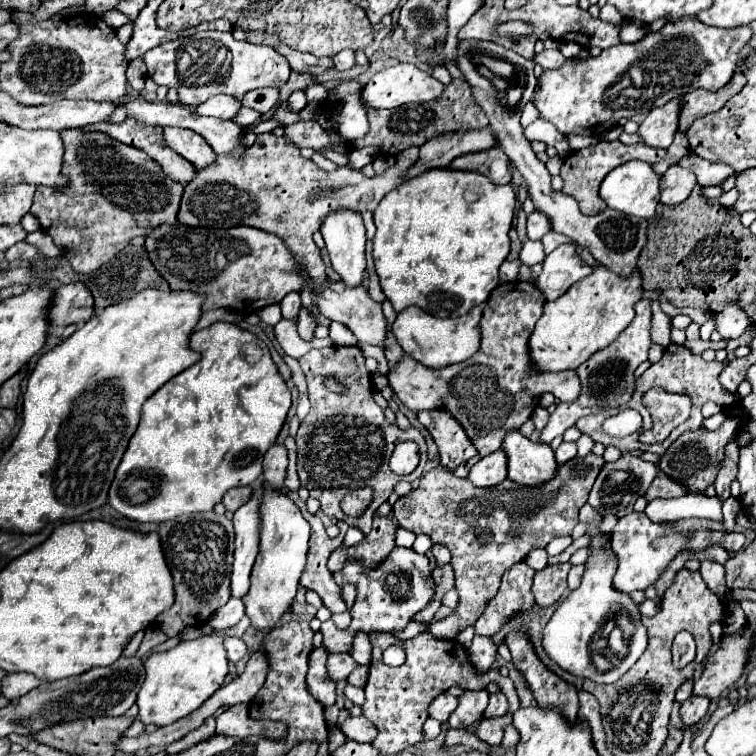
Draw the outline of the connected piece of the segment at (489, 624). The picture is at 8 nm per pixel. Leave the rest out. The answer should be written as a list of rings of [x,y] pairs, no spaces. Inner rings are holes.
[[[525,561],[515,563],[515,567],[503,575],[499,593],[491,599],[491,603],[487,603],[485,613],[475,623],[475,635],[493,637],[513,615],[531,611],[535,605],[531,593],[533,575],[535,571]]]

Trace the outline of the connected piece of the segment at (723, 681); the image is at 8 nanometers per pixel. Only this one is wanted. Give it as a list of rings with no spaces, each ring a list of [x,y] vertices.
[[[749,631],[723,639],[721,649],[709,657],[703,675],[695,681],[693,695],[717,699],[725,689],[729,689],[741,677],[751,645],[753,637]]]

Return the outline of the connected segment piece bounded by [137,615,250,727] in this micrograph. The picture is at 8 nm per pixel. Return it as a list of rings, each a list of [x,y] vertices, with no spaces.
[[[245,615],[231,628],[216,630],[213,635],[205,635],[193,641],[183,641],[165,653],[151,653],[145,661],[147,675],[137,695],[137,717],[145,725],[165,727],[199,709],[225,681],[227,657],[223,649],[223,639],[229,636],[242,637],[249,626],[250,619]]]

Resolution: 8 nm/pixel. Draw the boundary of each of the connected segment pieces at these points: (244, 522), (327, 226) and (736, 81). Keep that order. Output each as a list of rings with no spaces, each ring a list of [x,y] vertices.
[[[263,485],[233,515],[235,525],[235,563],[231,573],[231,597],[243,599],[249,591],[249,575],[259,553],[259,499]]]
[[[331,211],[321,223],[321,235],[333,269],[349,287],[363,283],[365,273],[365,227],[357,211]]]
[[[737,71],[731,77],[731,81],[715,93],[705,91],[705,89],[695,89],[695,91],[683,95],[681,111],[679,111],[679,131],[685,133],[695,119],[719,111],[733,95],[737,95],[745,87],[745,83],[747,83],[745,75]]]

